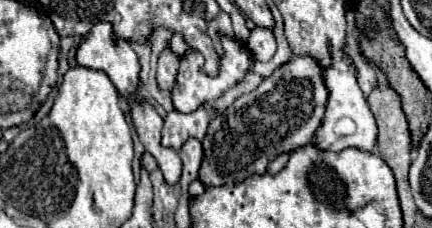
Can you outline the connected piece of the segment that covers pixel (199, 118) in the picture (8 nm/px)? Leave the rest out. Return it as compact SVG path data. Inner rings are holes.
M199 106L195 112L189 114L165 116L163 146L173 146L175 150L179 150L189 138L203 140L213 118L215 118L215 110L211 106Z

